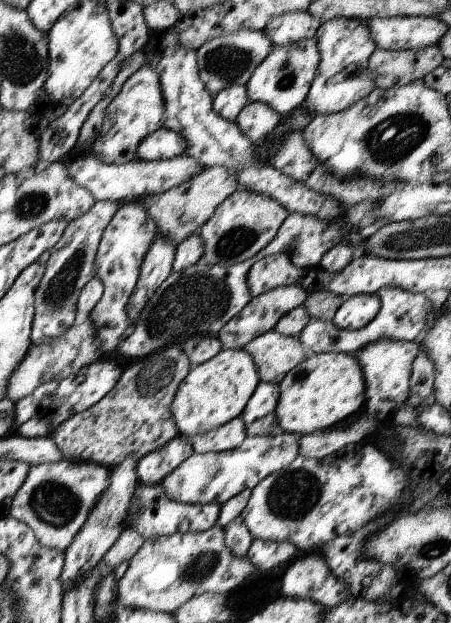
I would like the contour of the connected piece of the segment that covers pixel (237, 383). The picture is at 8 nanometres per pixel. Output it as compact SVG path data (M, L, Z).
M225 349L206 363L193 366L175 393L171 415L175 419L179 435L192 440L197 435L219 429L240 417L247 401L260 383L259 373L253 359L243 349Z

